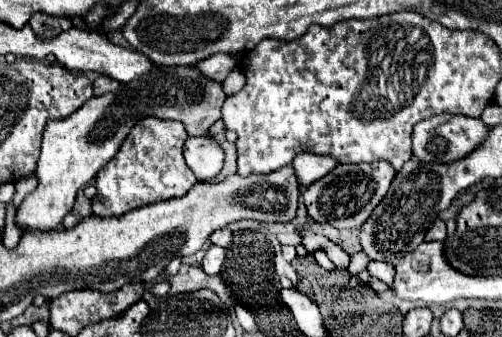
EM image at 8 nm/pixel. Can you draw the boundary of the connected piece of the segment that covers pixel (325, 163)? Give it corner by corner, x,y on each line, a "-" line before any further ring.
303,152
303,154
299,154
299,156
293,160
293,166
295,166
295,172
297,172
299,182
305,184
305,186
309,186
309,184
313,184
315,180
323,178
325,174
329,174
337,164
335,164
335,158
315,156
315,154

